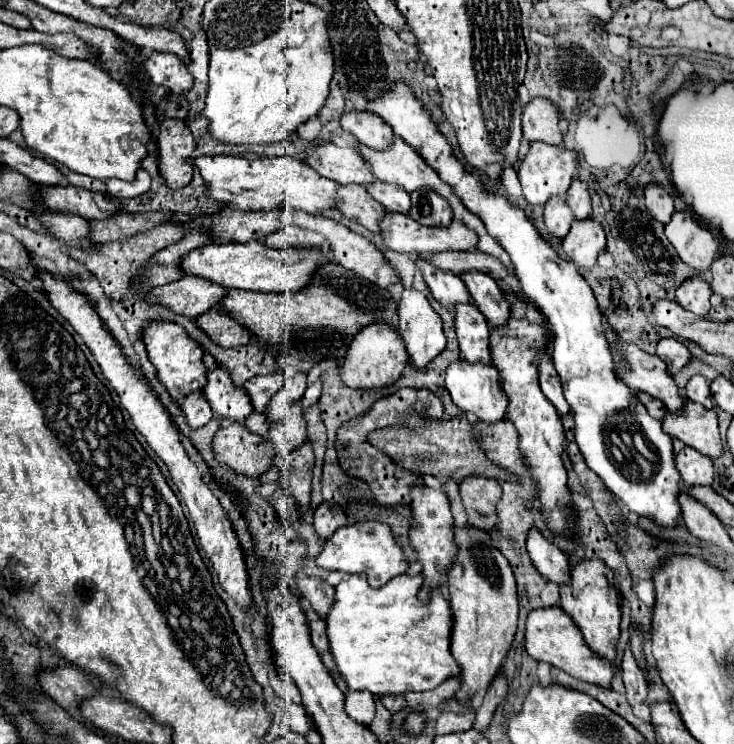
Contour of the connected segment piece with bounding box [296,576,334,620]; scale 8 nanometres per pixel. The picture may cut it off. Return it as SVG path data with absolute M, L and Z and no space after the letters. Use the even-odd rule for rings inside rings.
M300 576L296 578L298 582L298 590L302 594L302 598L306 598L312 606L312 610L316 614L320 614L320 618L326 620L326 614L330 610L330 606L334 604L334 588L330 584L326 584L324 580L318 578L310 578L310 576Z

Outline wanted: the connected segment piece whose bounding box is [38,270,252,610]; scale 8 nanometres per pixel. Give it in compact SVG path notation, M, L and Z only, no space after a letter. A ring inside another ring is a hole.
M40 272L40 280L44 282L44 292L50 300L50 304L70 322L70 326L82 336L82 340L86 342L86 346L92 350L96 362L102 368L102 374L108 378L108 382L114 386L114 390L120 396L122 406L130 412L134 426L138 428L138 432L146 438L148 446L164 460L164 464L170 470L172 482L178 486L182 500L186 502L188 510L190 510L190 518L194 520L198 538L200 538L200 546L206 552L214 572L218 574L220 586L224 592L228 592L236 606L242 610L248 610L252 604L252 596L248 590L248 572L246 572L246 564L244 564L244 556L242 556L242 548L238 542L238 536L228 520L226 510L222 508L220 500L216 498L216 494L210 490L210 486L204 482L202 472L198 470L198 466L188 458L182 442L180 442L180 434L176 430L176 426L172 424L168 412L164 410L164 406L156 400L156 396L150 392L146 380L142 376L136 374L136 370L132 368L132 364L128 362L128 358L122 354L118 342L112 338L112 334L106 330L106 326L102 324L100 316L96 314L96 310L86 302L86 298L76 292L68 282L58 282L54 280L48 272Z

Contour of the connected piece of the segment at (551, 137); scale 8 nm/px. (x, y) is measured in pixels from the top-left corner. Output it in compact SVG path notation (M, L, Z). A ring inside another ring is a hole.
M536 96L530 100L522 114L522 128L528 142L548 142L548 144L560 144L564 134L560 128L560 122L564 120L562 110L558 104L554 104L550 98Z

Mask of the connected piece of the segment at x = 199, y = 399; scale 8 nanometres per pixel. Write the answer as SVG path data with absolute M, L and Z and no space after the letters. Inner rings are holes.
M198 392L198 394L188 394L188 396L180 402L180 408L182 408L182 412L186 414L188 424L190 424L192 428L204 426L204 424L206 424L208 420L212 420L212 416L214 416L214 412L212 412L212 408L210 408L210 404L208 404L208 400L204 398L202 392Z

